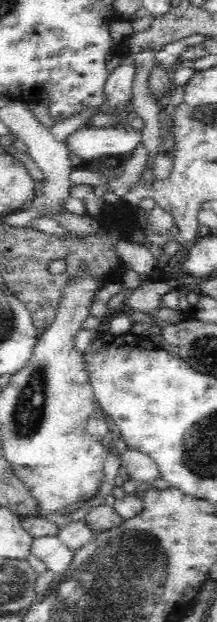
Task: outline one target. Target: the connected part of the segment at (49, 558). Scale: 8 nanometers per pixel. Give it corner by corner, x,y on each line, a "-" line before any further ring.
47,536
40,539
34,539
32,553
45,563
47,569
55,573
56,578
68,571
72,560
74,560
74,551
72,548
64,545
57,536

